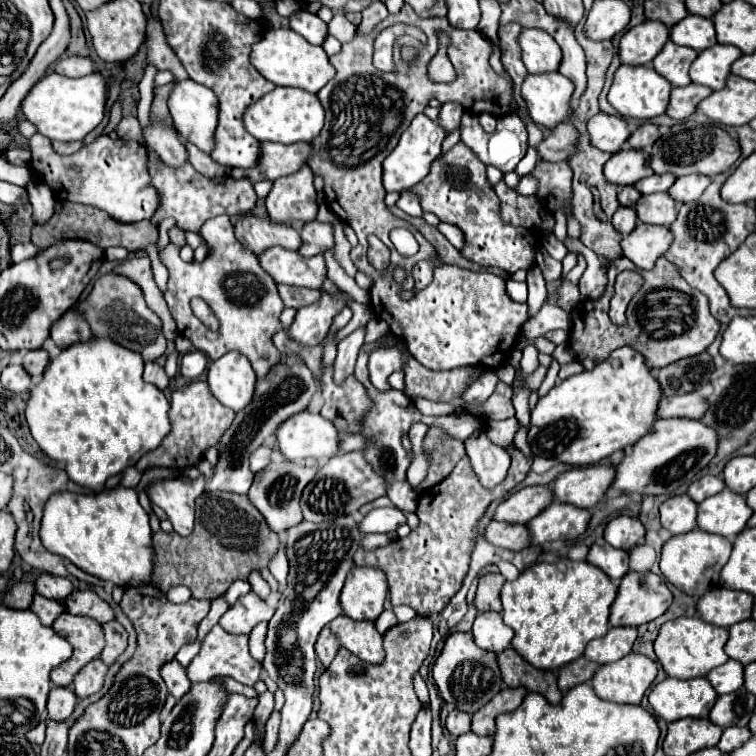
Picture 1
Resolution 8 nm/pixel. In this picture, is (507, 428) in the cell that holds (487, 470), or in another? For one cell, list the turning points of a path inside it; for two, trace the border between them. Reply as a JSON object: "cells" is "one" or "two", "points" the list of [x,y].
{"cells":"two","points":[[484,425],[486,428],[487,437],[492,442],[495,442],[497,445],[506,448]]}

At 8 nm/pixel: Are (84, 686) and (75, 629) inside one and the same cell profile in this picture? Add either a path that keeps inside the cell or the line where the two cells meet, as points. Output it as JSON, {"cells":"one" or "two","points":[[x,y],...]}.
{"cells":"two","points":[[72,686],[75,675],[87,663],[90,663],[91,659],[100,656]]}

